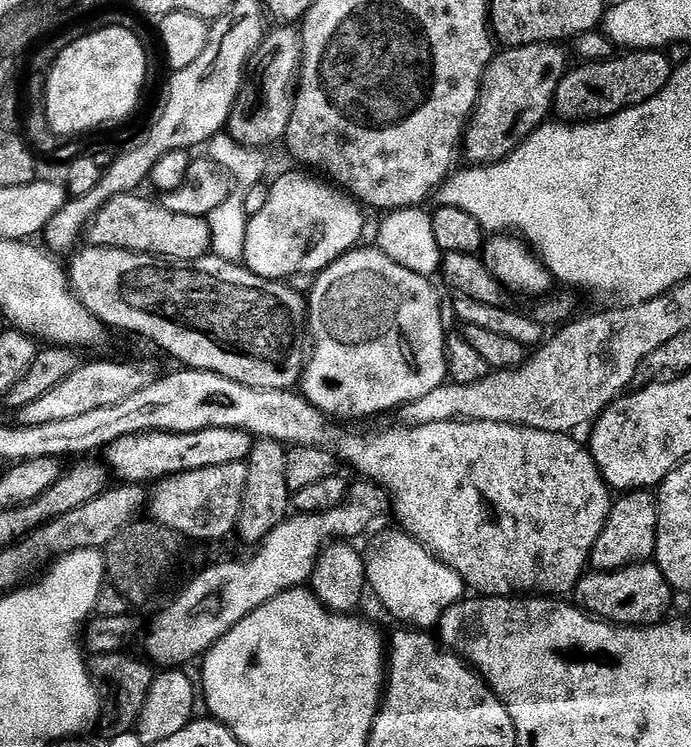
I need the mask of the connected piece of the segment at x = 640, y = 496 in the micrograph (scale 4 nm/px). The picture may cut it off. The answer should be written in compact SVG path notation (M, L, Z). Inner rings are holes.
M633 490L613 503L606 526L592 547L590 564L595 571L613 572L631 564L648 562L656 554L656 527L660 506L657 497L648 490Z

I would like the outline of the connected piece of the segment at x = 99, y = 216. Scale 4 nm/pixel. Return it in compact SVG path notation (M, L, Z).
M141 194L111 196L95 209L86 228L86 240L97 248L121 248L127 252L144 252L148 256L166 256L170 260L197 260L212 252L212 226L203 216L191 216L177 212L175 207L147 200Z

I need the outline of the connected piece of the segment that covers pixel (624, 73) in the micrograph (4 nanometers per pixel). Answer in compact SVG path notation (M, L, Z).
M658 48L628 50L602 62L580 62L569 67L568 72L560 80L556 91L555 111L561 112L568 122L587 122L602 120L632 108L636 104L644 104L654 98L667 86L674 71L674 64L667 51Z

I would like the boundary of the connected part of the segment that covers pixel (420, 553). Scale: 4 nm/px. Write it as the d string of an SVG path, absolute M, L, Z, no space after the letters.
M395 531L382 533L376 545L367 550L367 587L394 619L404 623L401 625L416 630L435 629L446 610L465 599L464 579L407 532Z

